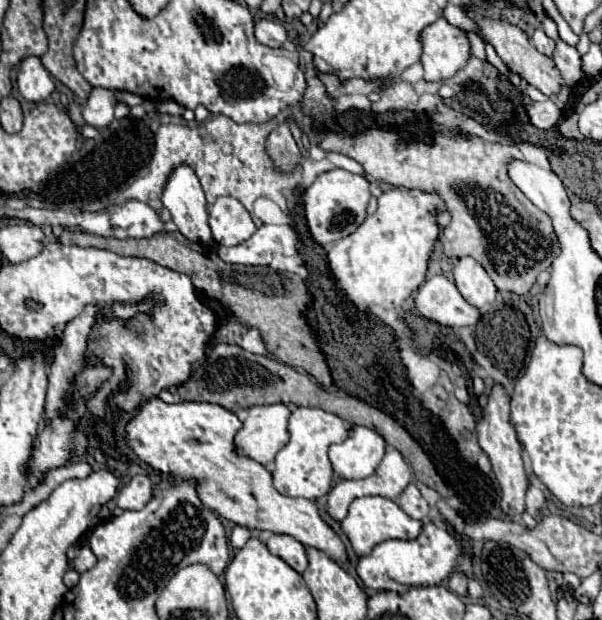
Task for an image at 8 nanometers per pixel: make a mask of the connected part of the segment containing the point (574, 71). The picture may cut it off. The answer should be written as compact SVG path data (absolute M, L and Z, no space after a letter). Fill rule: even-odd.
M558 40L552 60L556 68L560 70L566 86L576 86L582 80L582 62L580 62L580 54L576 52L576 48Z

